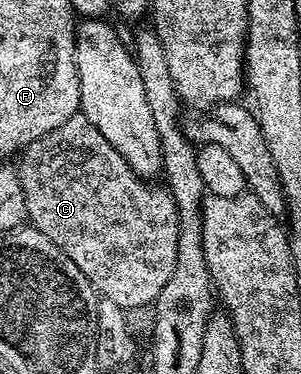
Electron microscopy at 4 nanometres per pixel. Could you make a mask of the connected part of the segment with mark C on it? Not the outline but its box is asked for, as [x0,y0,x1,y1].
[18,113,178,309]

